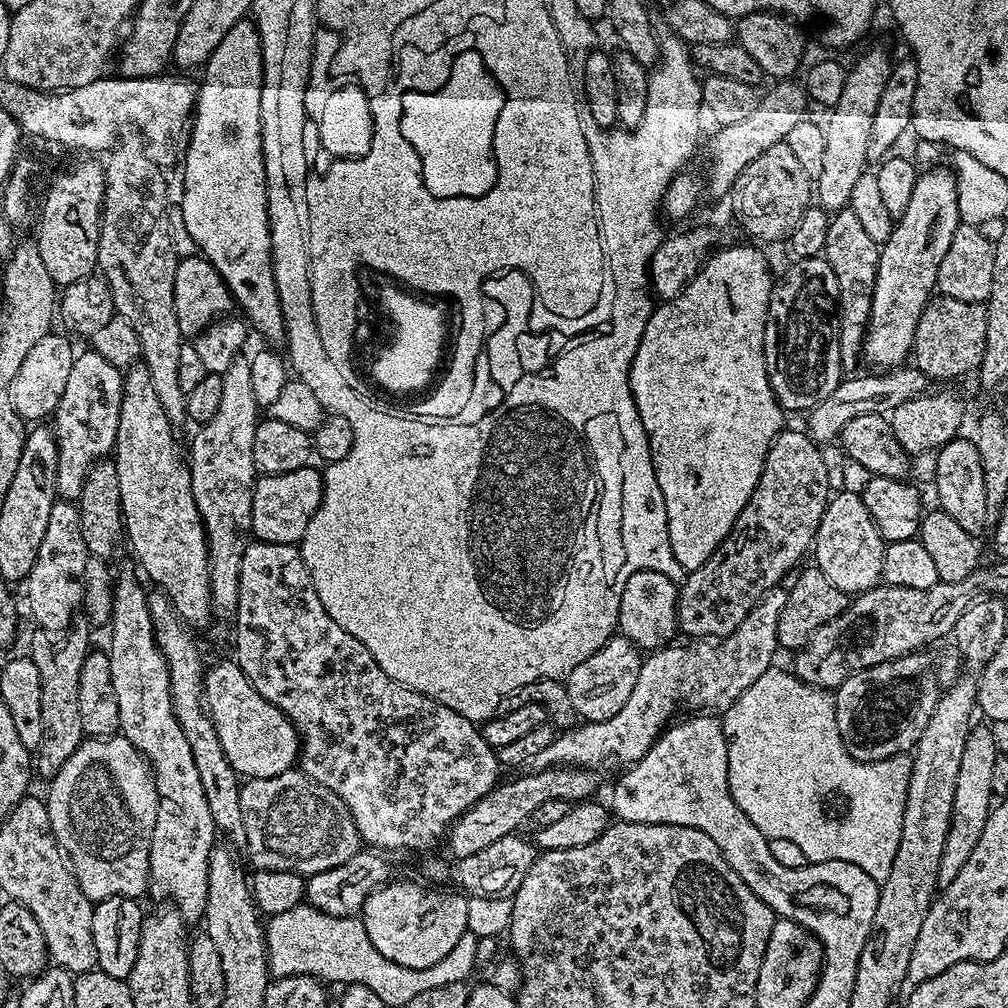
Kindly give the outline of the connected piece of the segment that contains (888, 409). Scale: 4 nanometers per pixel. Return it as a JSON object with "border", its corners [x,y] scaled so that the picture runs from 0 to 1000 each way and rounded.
{"border":[[[894,363],[876,369],[867,369],[865,373],[853,372],[834,376],[827,390],[820,392],[809,404],[803,406],[800,413],[802,416],[800,428],[807,438],[813,440],[819,440],[823,438],[826,439],[844,416],[854,411],[882,412],[893,401],[917,392],[923,385],[921,374],[916,373],[908,363]]]}

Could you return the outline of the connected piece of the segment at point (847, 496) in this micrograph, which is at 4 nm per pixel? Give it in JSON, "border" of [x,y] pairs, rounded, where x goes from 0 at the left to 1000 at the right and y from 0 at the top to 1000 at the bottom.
{"border":[[[836,486],[830,489],[822,495],[810,527],[808,560],[819,569],[819,573],[823,573],[823,577],[827,577],[827,581],[831,581],[831,585],[852,589],[874,578],[879,537],[873,533],[867,514],[863,514],[863,506],[859,506],[854,489]]]}

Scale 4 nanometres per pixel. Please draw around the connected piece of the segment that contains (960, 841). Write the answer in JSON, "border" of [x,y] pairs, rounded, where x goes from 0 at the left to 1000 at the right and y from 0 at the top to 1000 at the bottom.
{"border":[[[967,719],[959,730],[958,740],[954,747],[950,776],[946,784],[946,800],[942,812],[942,823],[938,827],[938,839],[935,839],[935,855],[931,855],[930,882],[935,883],[950,871],[950,863],[958,859],[958,851],[970,839],[970,831],[974,831],[974,819],[978,819],[978,812],[986,801],[986,789],[983,784],[985,765],[990,761],[988,754],[988,736],[981,719]]]}

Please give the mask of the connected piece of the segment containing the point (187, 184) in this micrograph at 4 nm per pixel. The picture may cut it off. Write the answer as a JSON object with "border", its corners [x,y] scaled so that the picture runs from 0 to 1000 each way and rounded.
{"border":[[[249,19],[237,20],[224,30],[224,38],[216,42],[201,71],[190,139],[181,156],[183,191],[179,194],[179,214],[188,236],[218,270],[236,306],[238,302],[241,316],[270,340],[267,342],[278,343],[283,340],[282,313],[270,267],[258,120],[262,63],[258,35]]]}

